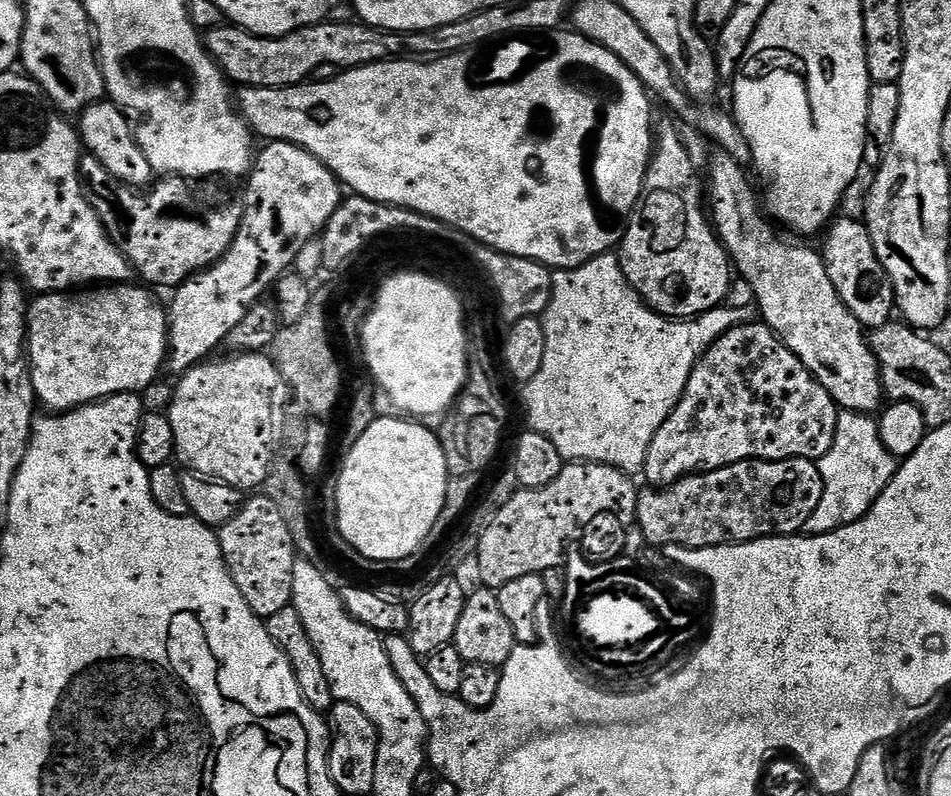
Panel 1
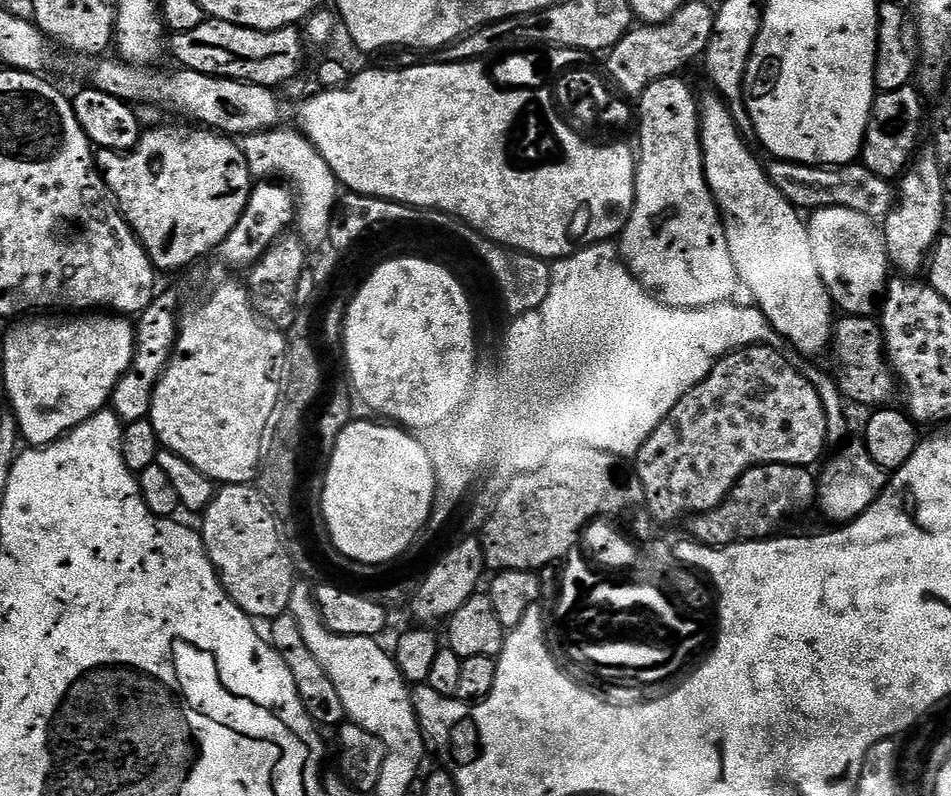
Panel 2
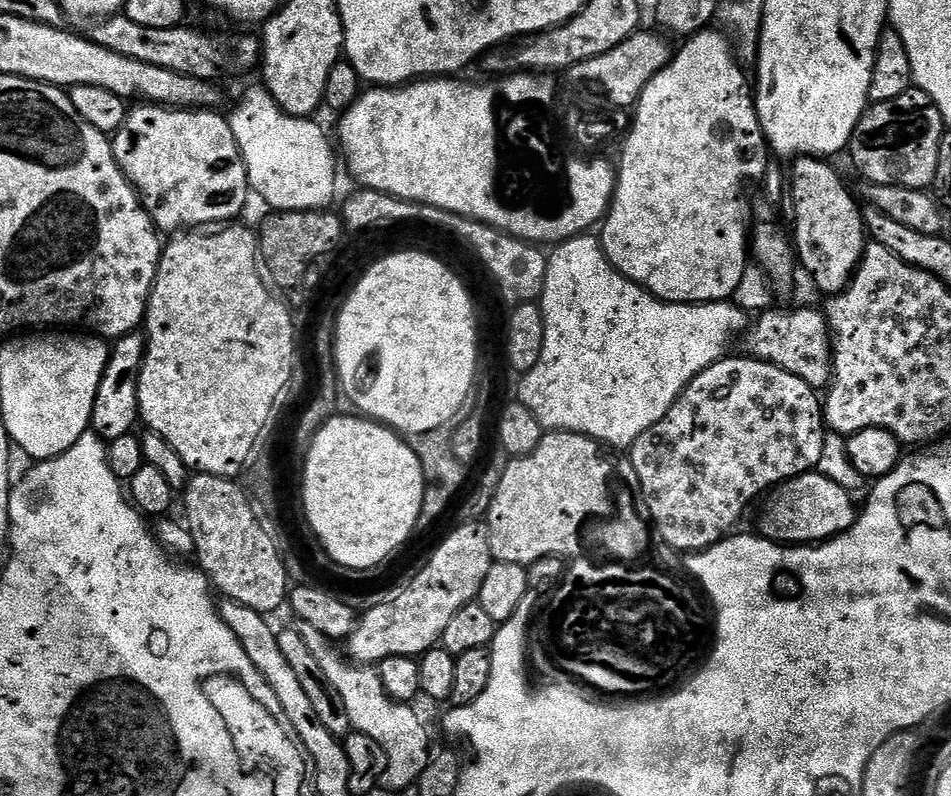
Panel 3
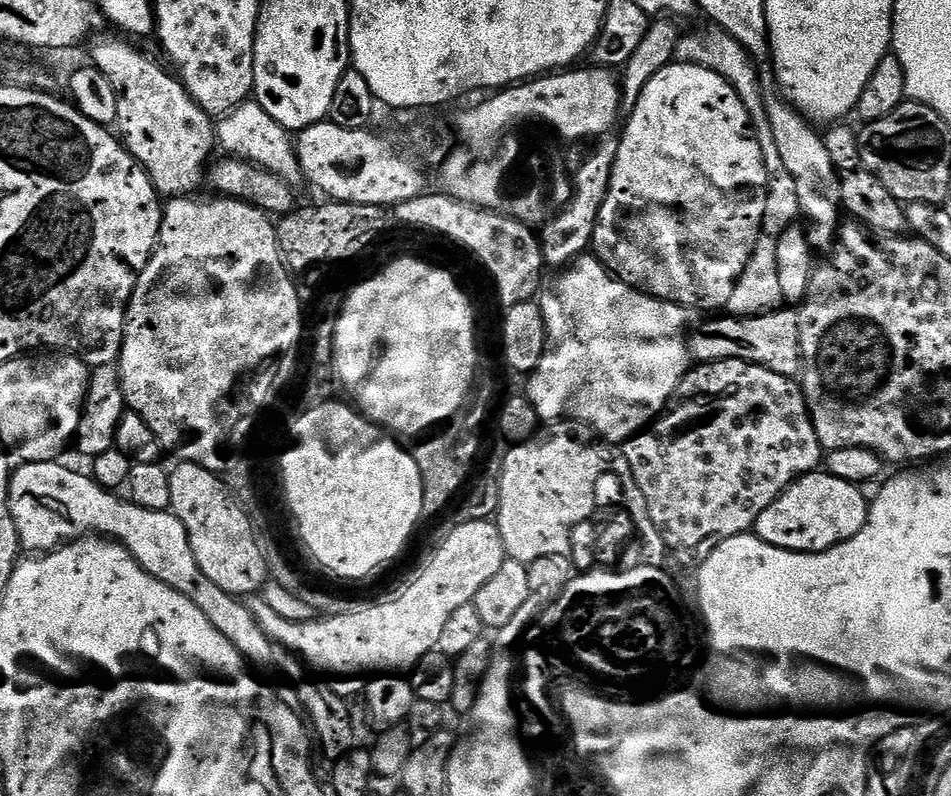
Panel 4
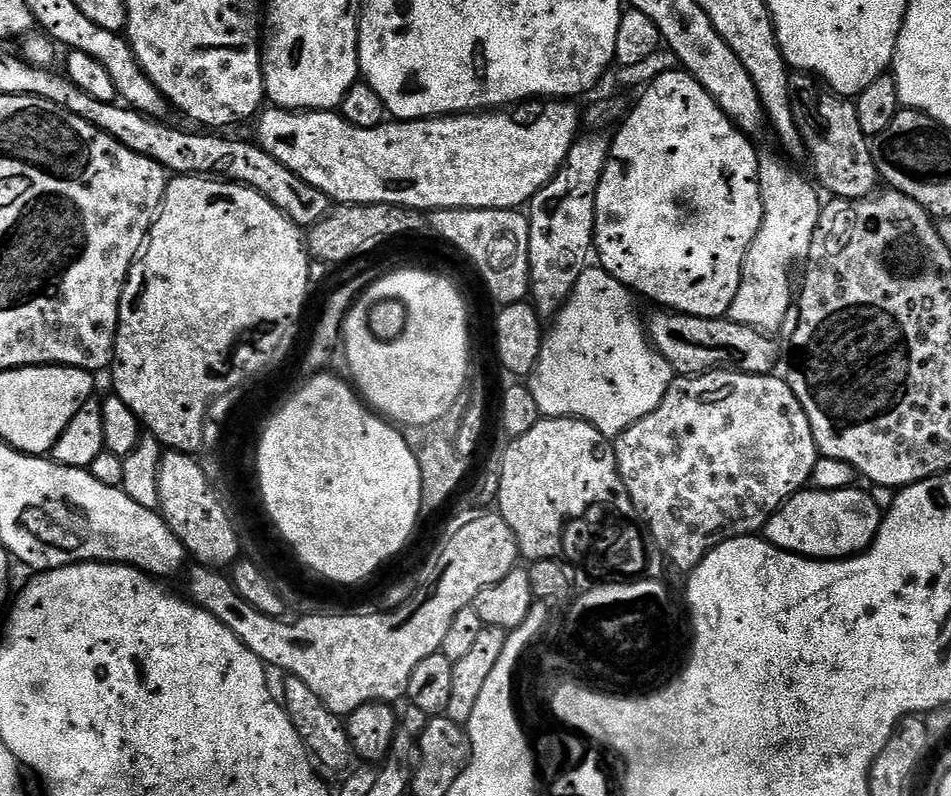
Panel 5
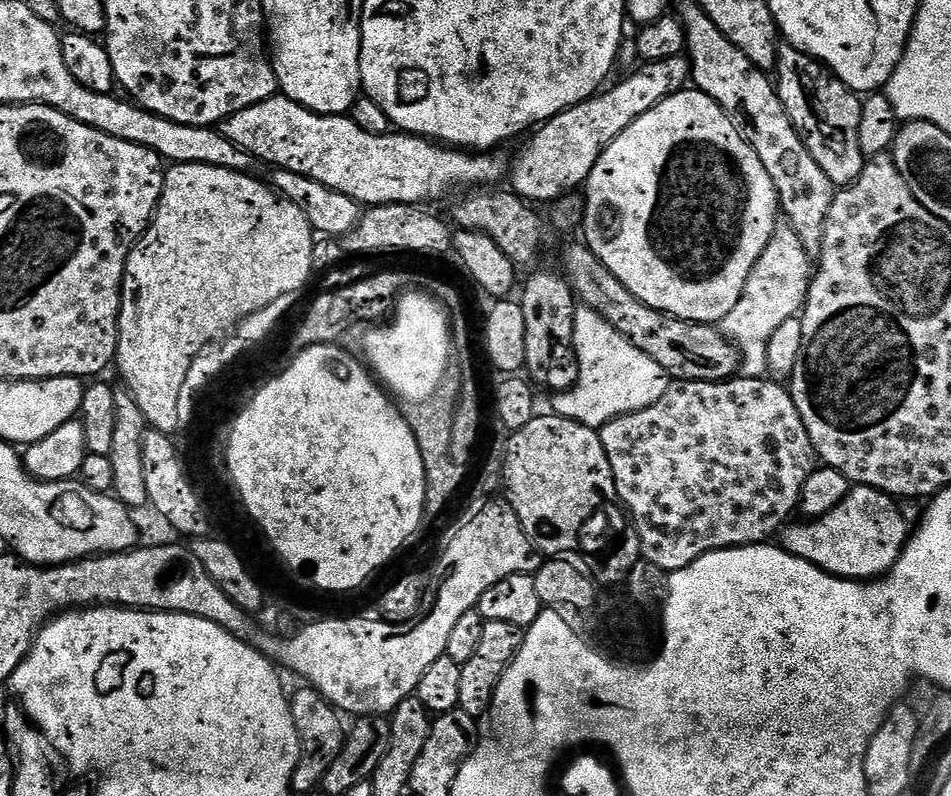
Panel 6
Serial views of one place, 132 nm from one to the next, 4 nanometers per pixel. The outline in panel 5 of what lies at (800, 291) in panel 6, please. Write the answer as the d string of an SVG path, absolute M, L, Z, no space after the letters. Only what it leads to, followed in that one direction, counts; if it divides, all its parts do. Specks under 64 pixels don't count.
M761 151L759 153L760 161L758 162L758 186L760 187L760 193L762 194L762 210L764 211L764 217L762 218L762 226L758 226L758 234L754 234L754 242L750 246L750 250L746 250L746 258L744 259L744 265L742 266L742 278L740 279L740 285L738 286L738 294L734 294L734 302L730 302L727 314L727 319L738 322L742 326L757 328L759 332L765 334L779 333L782 322L786 322L786 314L793 311L794 284L792 288L792 271L795 270L796 263L798 263L798 268L798 265L801 262L807 261L808 255L810 254L810 242L814 242L814 230L818 226L818 218L820 217L820 210L822 207L822 199L820 200L821 193L818 191L817 185L813 183L811 179L809 179L810 181L803 180L803 178L800 177L794 169L790 168L786 164L783 164L783 162L786 162L781 159L779 155L777 156L778 157L776 157L772 152Z

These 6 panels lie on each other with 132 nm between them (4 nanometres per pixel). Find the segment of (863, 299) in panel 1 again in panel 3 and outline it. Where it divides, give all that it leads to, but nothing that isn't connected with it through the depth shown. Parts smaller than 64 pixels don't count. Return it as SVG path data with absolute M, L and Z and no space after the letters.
M801 156L795 161L796 164L792 168L792 176L790 172L790 196L796 199L796 205L792 208L792 216L796 219L796 236L794 235L794 251L802 272L812 279L812 284L820 292L825 292L825 297L831 298L836 295L836 293L841 292L841 290L852 281L852 276L856 272L856 267L860 265L860 259L864 256L864 250L866 247L866 229L864 226L864 214L861 205L856 205L856 200L852 197L852 192L850 189L844 185L844 180L831 168L829 161L824 158L817 158L815 156Z

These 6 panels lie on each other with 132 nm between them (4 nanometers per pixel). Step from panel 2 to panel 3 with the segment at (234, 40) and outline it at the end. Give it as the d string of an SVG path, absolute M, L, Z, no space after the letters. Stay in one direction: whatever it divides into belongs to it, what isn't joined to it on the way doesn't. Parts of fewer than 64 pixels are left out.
M117 14L93 23L90 39L98 46L106 46L106 50L114 54L122 54L150 66L162 66L183 76L193 76L209 82L215 81L215 76L220 76L223 72L232 72L235 68L240 72L248 72L255 64L257 67L261 63L262 44L257 37L255 40L252 36L240 36L235 48L230 41L223 40L220 36L207 36L196 28L188 27L154 30L154 26L138 26L138 22L134 22L128 15Z

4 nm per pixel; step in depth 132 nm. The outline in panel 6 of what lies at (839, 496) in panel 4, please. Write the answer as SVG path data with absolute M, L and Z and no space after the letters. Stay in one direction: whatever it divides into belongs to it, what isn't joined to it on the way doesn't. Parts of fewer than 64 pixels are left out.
M853 487L834 511L811 522L804 522L808 524L789 523L779 533L779 547L808 560L832 576L865 582L875 580L885 576L895 566L900 551L908 543L910 524L908 528L896 504L899 503L893 497L879 492L877 488Z

